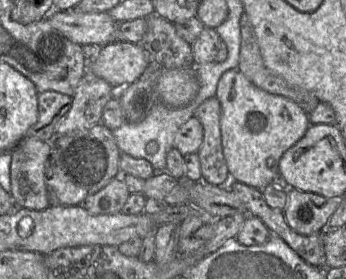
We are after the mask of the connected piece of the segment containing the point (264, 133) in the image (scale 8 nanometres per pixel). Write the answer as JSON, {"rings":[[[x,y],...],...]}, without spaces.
{"rings":[[[238,69],[226,71],[217,86],[221,106],[223,155],[230,180],[262,190],[279,174],[279,160],[310,126],[308,116],[292,100],[253,85]]]}

